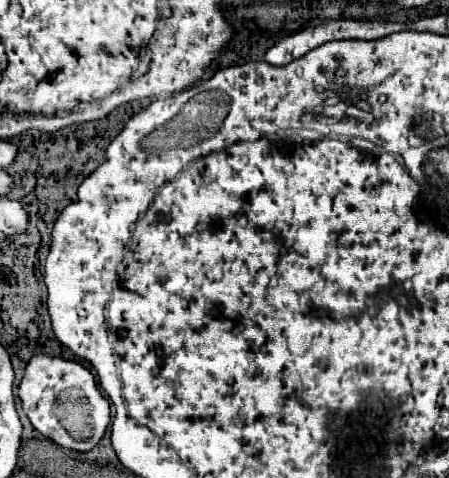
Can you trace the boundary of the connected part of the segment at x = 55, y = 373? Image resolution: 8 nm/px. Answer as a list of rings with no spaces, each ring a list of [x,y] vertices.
[[[46,353],[34,355],[18,387],[22,409],[38,433],[72,451],[90,451],[106,433],[110,403],[100,393],[96,377],[76,361]]]

